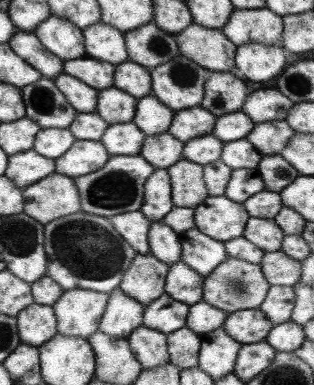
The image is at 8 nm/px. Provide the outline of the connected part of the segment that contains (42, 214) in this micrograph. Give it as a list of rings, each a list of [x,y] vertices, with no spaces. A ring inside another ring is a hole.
[[[51,173],[32,185],[21,188],[23,213],[42,226],[80,210],[73,178]]]

